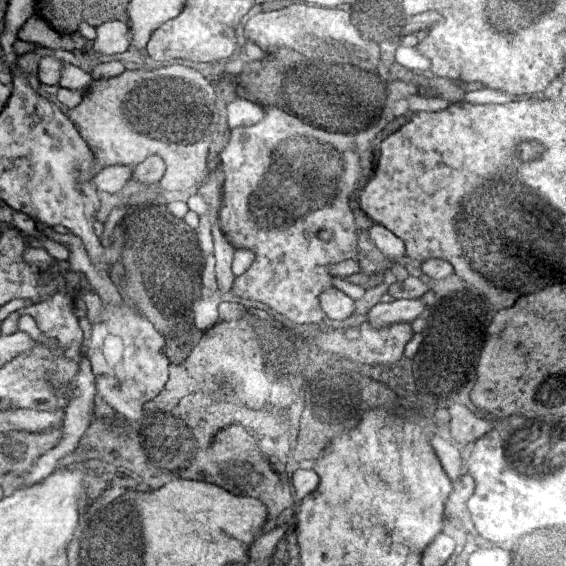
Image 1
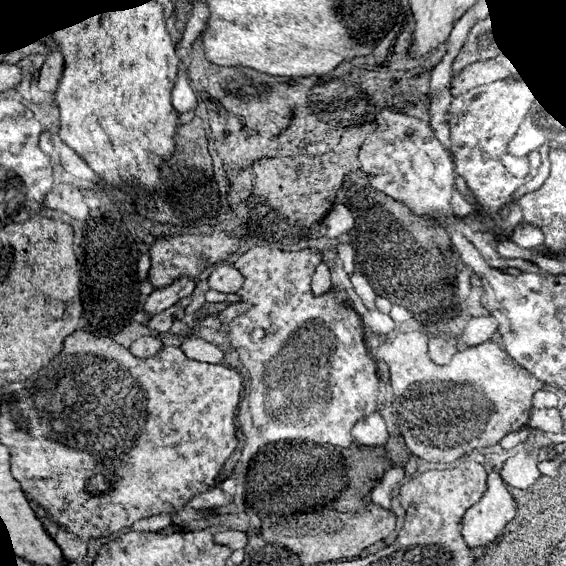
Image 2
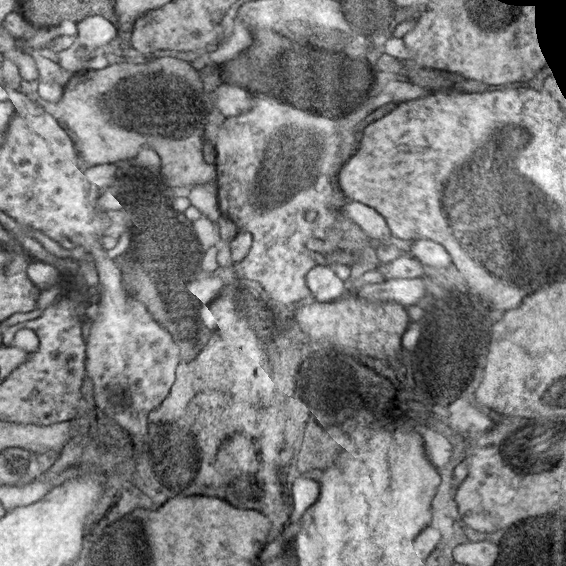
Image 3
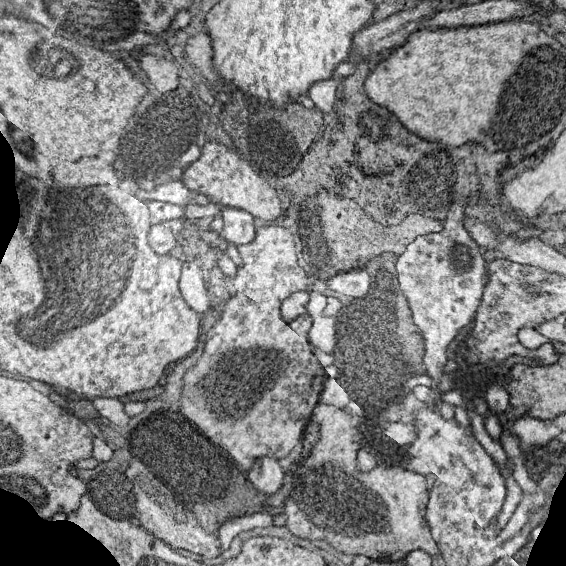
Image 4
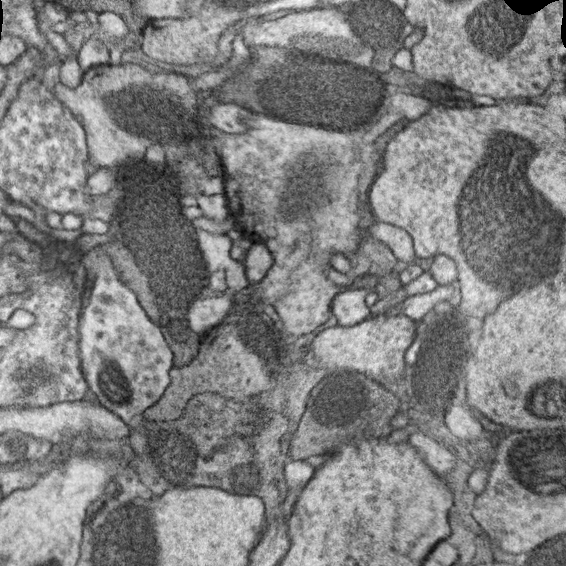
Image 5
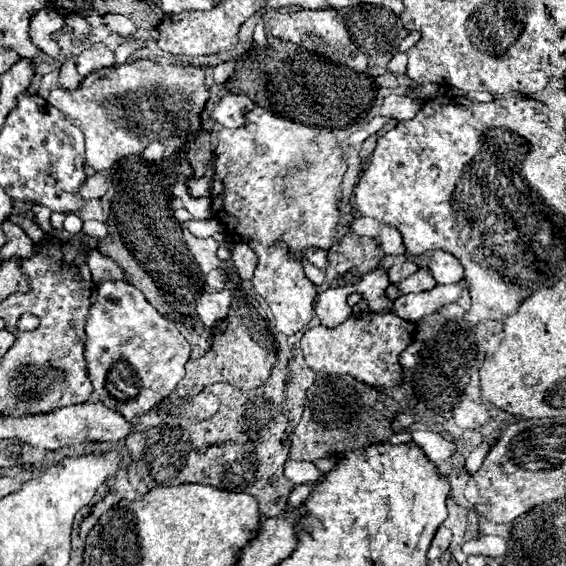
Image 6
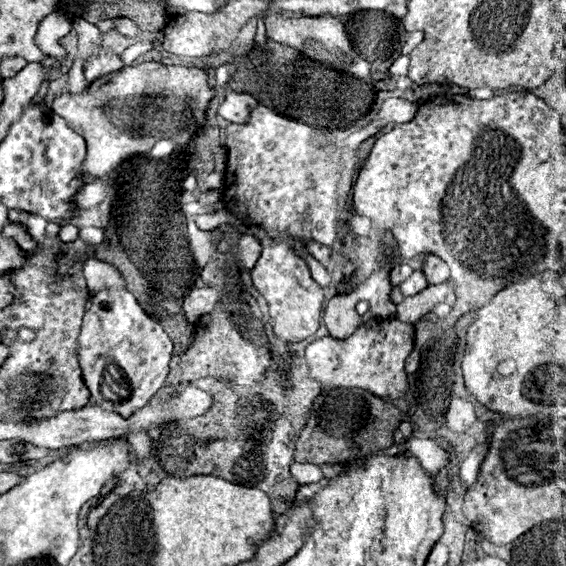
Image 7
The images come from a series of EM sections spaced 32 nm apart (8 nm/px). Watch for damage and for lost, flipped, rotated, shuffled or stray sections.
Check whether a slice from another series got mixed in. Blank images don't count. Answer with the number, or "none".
none

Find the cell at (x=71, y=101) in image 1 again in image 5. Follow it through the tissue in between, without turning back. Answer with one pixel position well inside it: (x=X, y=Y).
(x=71, y=74)

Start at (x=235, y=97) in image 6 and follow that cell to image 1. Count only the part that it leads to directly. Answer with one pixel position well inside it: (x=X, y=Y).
(x=241, y=113)

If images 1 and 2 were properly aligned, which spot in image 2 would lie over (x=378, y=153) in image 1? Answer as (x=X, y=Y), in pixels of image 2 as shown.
(x=235, y=434)

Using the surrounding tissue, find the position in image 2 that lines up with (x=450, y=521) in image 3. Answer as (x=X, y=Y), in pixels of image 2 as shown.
(x=34, y=101)

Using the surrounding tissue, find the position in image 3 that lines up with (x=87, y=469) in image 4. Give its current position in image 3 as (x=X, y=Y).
(x=400, y=22)

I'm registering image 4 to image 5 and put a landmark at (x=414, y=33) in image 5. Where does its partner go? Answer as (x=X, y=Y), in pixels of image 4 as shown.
(x=81, y=469)

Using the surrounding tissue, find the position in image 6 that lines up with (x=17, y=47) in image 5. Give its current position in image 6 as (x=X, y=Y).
(x=11, y=56)

